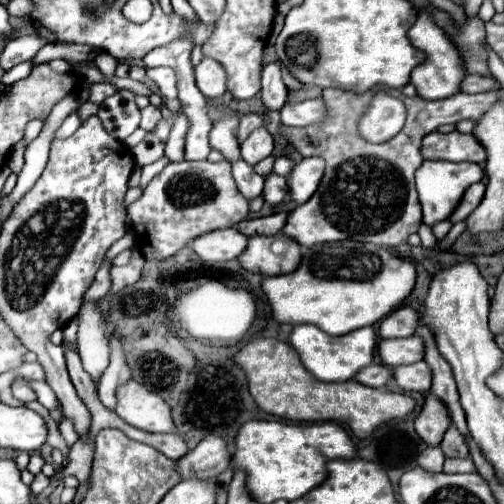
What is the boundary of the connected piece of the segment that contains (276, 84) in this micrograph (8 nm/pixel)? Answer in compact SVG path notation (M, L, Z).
M268 63L262 69L262 101L268 111L282 109L286 103L288 89L282 81L282 71L278 63Z

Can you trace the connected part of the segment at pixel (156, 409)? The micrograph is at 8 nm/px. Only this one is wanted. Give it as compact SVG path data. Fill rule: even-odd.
M136 381L118 387L116 413L132 427L148 433L176 433L168 403Z

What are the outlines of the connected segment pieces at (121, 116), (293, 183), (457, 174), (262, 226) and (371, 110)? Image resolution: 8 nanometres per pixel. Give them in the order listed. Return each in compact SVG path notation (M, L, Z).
M122 89L120 93L108 97L102 101L98 117L114 139L124 141L140 125L140 109L134 103L134 93Z
M306 157L296 167L292 169L288 177L288 187L290 187L290 197L300 205L306 203L314 191L318 189L318 183L322 181L326 163L322 157Z
M424 161L416 171L416 189L418 199L424 213L424 223L428 227L434 227L440 221L450 219L454 213L454 207L462 201L462 195L472 183L482 181L484 171L476 163L452 163L452 161Z
M274 213L268 217L260 217L260 219L248 219L236 225L238 231L242 231L242 235L252 237L252 235L278 235L286 223L286 213Z
M378 93L374 95L366 113L362 115L358 129L366 141L386 143L404 127L404 119L406 119L404 103L386 93Z

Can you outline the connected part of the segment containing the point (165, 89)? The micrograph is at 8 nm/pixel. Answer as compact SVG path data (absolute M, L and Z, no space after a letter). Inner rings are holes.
M154 67L154 69L148 69L146 73L160 87L160 95L163 99L178 97L176 74L170 67Z

